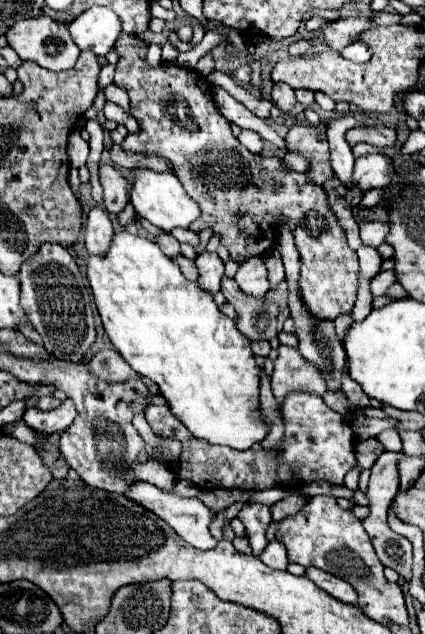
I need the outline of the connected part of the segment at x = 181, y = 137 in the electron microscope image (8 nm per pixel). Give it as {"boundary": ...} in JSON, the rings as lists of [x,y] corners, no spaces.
{"boundary":[[[120,34],[120,40],[116,40],[116,48],[114,48],[114,50],[116,50],[118,58],[120,58],[118,64],[116,64],[114,84],[116,84],[116,86],[122,86],[122,88],[128,92],[128,96],[130,96],[130,114],[138,120],[138,126],[140,126],[140,132],[138,132],[138,134],[128,134],[128,136],[124,138],[122,148],[124,148],[128,154],[148,154],[148,156],[164,158],[164,160],[172,166],[174,174],[178,176],[178,180],[180,180],[182,186],[186,188],[188,196],[192,196],[192,200],[196,200],[196,204],[200,204],[200,212],[202,212],[202,214],[200,214],[200,220],[196,220],[196,224],[192,224],[190,230],[196,232],[196,234],[200,234],[204,228],[212,228],[214,234],[220,238],[220,244],[228,248],[232,260],[238,262],[238,264],[242,264],[242,262],[250,260],[252,256],[262,256],[262,254],[270,248],[270,228],[276,230],[276,228],[280,226],[280,220],[288,220],[288,228],[292,228],[292,232],[294,232],[296,250],[300,252],[300,260],[302,260],[302,266],[300,266],[300,296],[302,296],[302,300],[306,302],[308,310],[312,312],[312,316],[322,318],[322,320],[334,320],[334,318],[340,316],[340,314],[348,314],[348,312],[354,308],[356,292],[358,292],[358,256],[356,256],[356,252],[352,252],[352,250],[348,248],[348,244],[346,244],[346,234],[344,234],[344,230],[340,228],[340,224],[336,222],[334,212],[328,208],[328,198],[326,198],[324,188],[318,186],[318,184],[312,184],[312,182],[308,180],[306,174],[298,174],[298,172],[294,172],[294,170],[288,170],[286,164],[284,164],[280,158],[276,158],[276,156],[272,156],[272,158],[256,156],[256,154],[252,154],[248,148],[244,148],[244,146],[234,138],[228,120],[226,120],[226,118],[220,114],[220,110],[216,108],[216,104],[214,104],[214,100],[212,100],[212,92],[210,92],[212,88],[210,88],[208,80],[206,80],[200,72],[190,70],[190,68],[180,68],[180,66],[162,66],[162,64],[160,64],[160,66],[148,66],[148,64],[146,64],[148,42],[146,42],[146,40],[140,40],[138,36],[132,36],[132,34]]]}

